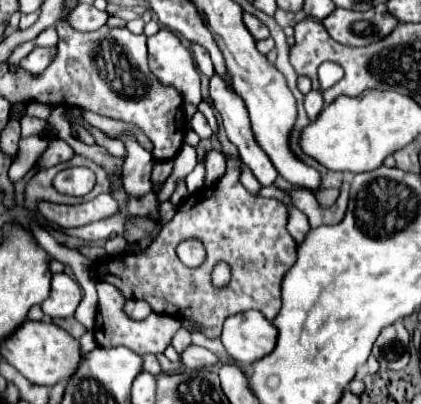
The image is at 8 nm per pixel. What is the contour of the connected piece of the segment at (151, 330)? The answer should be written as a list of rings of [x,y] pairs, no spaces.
[[[98,281],[96,291],[98,291],[98,311],[96,311],[94,337],[96,337],[100,347],[124,345],[124,347],[136,351],[138,355],[146,355],[146,353],[158,355],[158,353],[164,353],[164,349],[170,345],[170,341],[176,335],[176,331],[182,327],[182,323],[178,319],[166,317],[166,315],[154,315],[154,313],[144,321],[132,321],[122,309],[126,299],[110,283]]]

